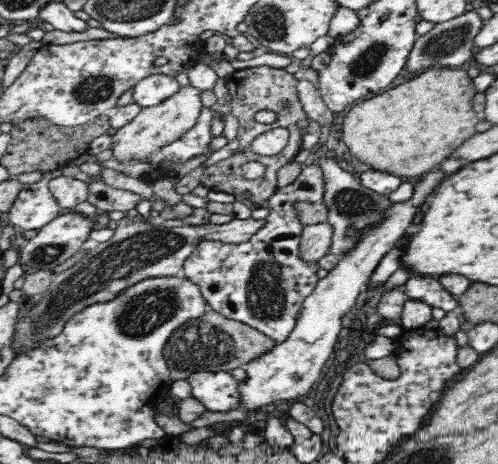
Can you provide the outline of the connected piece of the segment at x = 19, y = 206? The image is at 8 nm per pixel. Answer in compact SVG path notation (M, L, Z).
M55 170L44 173L38 182L22 184L18 198L8 210L10 225L17 230L39 230L58 217L60 208L49 189L49 181L61 175L61 170Z

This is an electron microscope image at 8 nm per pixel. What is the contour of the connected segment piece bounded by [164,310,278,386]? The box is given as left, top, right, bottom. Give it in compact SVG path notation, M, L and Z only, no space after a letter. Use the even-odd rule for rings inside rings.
M214 310L206 312L202 318L190 320L178 328L164 346L164 357L171 371L170 386L194 372L222 372L245 367L252 360L268 354L277 344L262 331L243 322L230 320Z

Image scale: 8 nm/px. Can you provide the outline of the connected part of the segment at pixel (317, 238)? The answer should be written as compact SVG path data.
M327 222L304 226L299 244L299 255L308 264L317 264L328 254L332 227Z

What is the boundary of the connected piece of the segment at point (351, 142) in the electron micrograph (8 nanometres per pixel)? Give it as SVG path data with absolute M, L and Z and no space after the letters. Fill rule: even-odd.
M432 66L428 67L426 70L418 73L417 76L409 79L407 82L399 84L382 94L376 95L375 97L369 98L368 100L359 102L354 104L350 111L344 116L342 122L342 143L344 146L344 152L353 157L362 168L372 168L374 171L383 171L386 173L392 173L396 177L411 177L414 178L419 176L420 174L424 174L424 172L428 172L428 170L432 170L434 166L438 166L456 146L460 146L466 138L470 138L470 135L476 134L476 123L478 122L478 114L472 110L474 108L474 104L476 103L476 86L474 85L474 79L470 77L468 71L459 68L459 67L451 67L451 66Z

